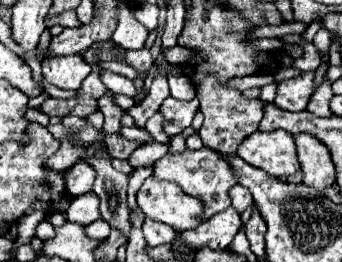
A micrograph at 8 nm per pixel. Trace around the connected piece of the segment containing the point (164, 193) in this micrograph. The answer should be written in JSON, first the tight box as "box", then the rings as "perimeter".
{"box":[136,176,202,230],"perimeter":[[[154,176],[146,178],[142,188],[136,194],[138,206],[146,218],[164,222],[174,230],[192,230],[196,228],[198,216],[202,212],[200,200],[186,196],[176,182],[156,180]]]}

